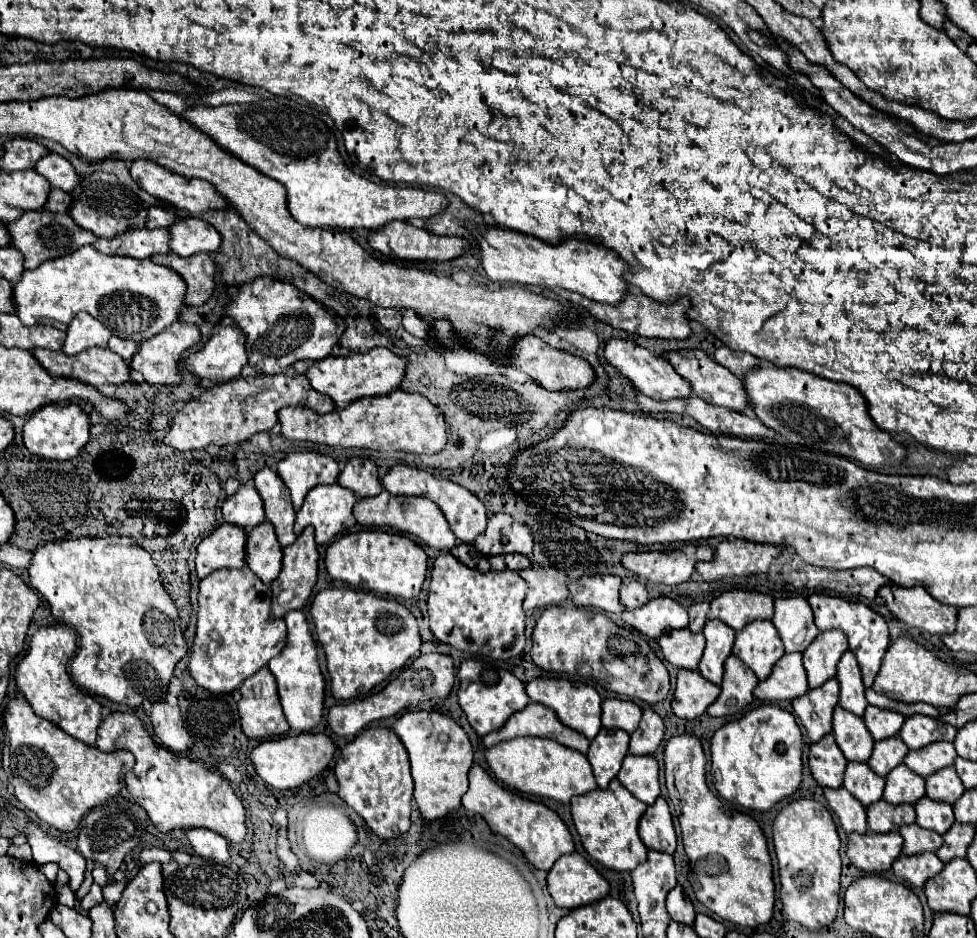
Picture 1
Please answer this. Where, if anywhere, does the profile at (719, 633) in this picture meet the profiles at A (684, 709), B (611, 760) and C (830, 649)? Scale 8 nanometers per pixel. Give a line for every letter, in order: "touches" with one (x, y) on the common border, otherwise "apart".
A: touches (707, 679)
B: apart
C: apart

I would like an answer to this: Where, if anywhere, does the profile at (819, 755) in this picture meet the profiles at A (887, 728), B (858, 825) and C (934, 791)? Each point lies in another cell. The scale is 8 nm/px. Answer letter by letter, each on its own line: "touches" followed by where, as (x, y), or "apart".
A: apart
B: touches (833, 787)
C: apart

